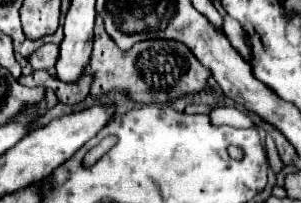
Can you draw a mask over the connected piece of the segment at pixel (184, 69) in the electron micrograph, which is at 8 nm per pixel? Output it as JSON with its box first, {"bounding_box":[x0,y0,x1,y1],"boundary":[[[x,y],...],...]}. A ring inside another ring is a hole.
{"bounding_box":[87,17,209,103],"boundary":[[[101,17],[95,19],[95,39],[93,53],[87,65],[89,73],[95,73],[91,85],[91,97],[99,99],[109,91],[123,91],[135,103],[173,103],[187,95],[205,91],[209,69],[203,67],[191,49],[179,41],[169,39],[149,39],[133,45],[129,51],[121,51],[103,27]]]}

